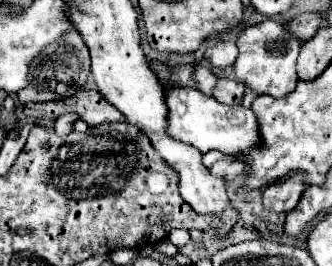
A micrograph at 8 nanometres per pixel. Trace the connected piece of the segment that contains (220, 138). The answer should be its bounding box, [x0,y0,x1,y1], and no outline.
[164,85,258,155]

